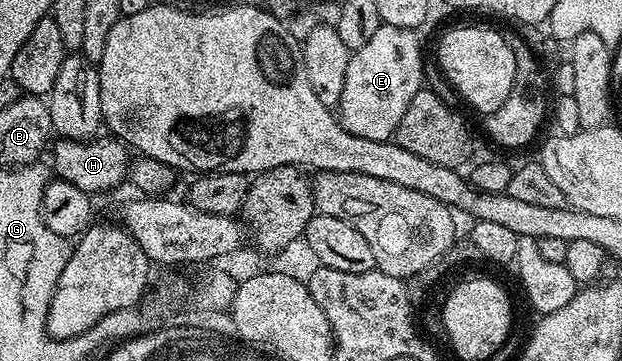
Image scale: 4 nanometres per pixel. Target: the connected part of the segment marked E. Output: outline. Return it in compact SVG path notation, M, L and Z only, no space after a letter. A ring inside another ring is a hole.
M381 24L379 31L375 31L374 37L364 47L350 52L347 83L339 106L339 120L348 133L376 141L388 141L396 134L399 119L403 119L403 111L407 111L407 103L411 103L415 91L423 88L424 81L421 80L425 77L425 61L421 58L421 41L417 36L414 30Z

